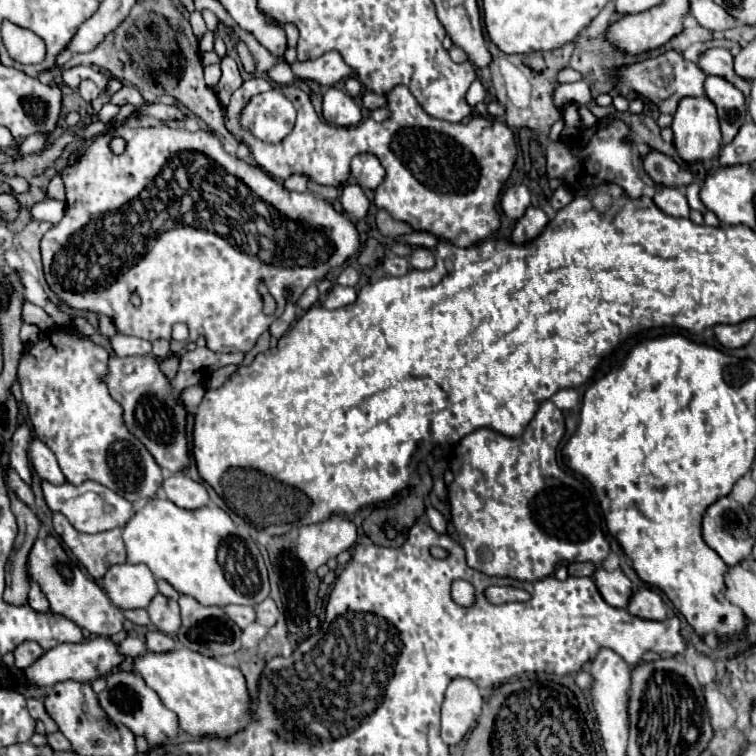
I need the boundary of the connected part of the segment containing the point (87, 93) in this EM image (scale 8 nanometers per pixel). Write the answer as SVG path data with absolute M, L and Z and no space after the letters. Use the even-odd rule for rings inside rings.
M83 80L83 82L79 84L79 92L81 92L83 100L87 100L87 102L95 100L95 98L101 94L101 90L99 90L91 80Z

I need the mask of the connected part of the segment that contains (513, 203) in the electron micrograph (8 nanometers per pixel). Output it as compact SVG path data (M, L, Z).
M523 184L509 186L501 196L501 210L507 218L521 218L525 214L525 208L531 204L531 192Z

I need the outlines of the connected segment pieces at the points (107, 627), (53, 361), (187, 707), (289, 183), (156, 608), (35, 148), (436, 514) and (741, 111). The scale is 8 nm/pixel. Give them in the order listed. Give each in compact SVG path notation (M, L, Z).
M53 536L37 538L31 550L31 558L27 562L27 570L31 570L31 580L37 580L43 586L43 592L47 594L47 600L55 614L61 614L79 624L81 628L87 628L89 632L99 636L111 636L123 630L125 626L123 610L113 606L113 602L99 588L99 584L93 578L85 576L81 568L69 560L65 550Z
M53 328L49 332L41 332L39 342L25 348L19 360L19 384L23 392L23 402L29 410L29 420L33 426L33 434L43 440L51 452L57 456L61 472L67 482L81 484L85 480L95 480L129 502L139 502L153 498L157 488L163 482L161 468L149 450L135 438L123 420L123 406L111 398L105 378L109 372L109 352L91 342L87 336L77 334L73 328Z
M187 648L147 652L133 658L133 668L159 694L163 704L177 714L179 728L191 736L231 736L249 722L253 706L239 668Z
M293 174L283 182L283 188L293 190L293 192L305 192L307 190L307 178L299 176L299 174Z
M157 594L149 608L149 618L151 618L151 624L159 630L159 632L165 632L165 634L175 634L181 626L181 618L179 618L179 604L163 594Z
M43 132L31 134L31 136L29 136L21 146L19 146L19 152L21 152L23 156L33 154L33 152L41 152L43 146L45 146L45 142L47 142L47 134L43 134Z
M427 506L427 518L439 534L447 534L447 520L443 518L443 514L439 510L435 510L433 506Z
M709 76L705 80L705 94L715 102L723 132L723 144L729 144L739 128L747 122L749 110L747 110L747 98L739 88L735 88L731 82L719 76Z

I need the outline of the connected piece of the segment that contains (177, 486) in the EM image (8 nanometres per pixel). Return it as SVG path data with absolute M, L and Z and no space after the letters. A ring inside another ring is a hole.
M185 474L169 476L163 482L163 492L171 502L175 502L177 506L183 506L187 510L195 510L199 506L209 504L209 494L207 494L205 486L191 480Z

